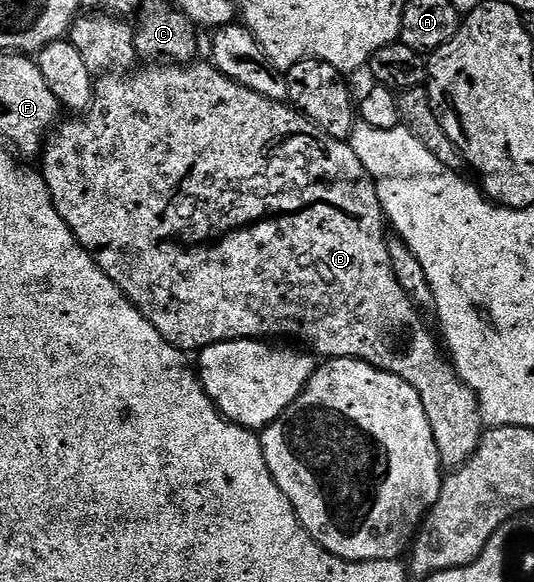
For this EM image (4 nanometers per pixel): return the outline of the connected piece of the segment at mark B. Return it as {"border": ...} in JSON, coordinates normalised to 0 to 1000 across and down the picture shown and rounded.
{"border":[[[360,105],[348,112],[330,112],[324,108],[275,112],[270,113],[275,115],[270,122],[266,119],[255,119],[232,129],[223,125],[195,129],[176,144],[176,170],[159,201],[133,201],[127,211],[124,208],[112,210],[97,223],[96,230],[88,234],[88,242],[81,247],[77,261],[77,275],[81,273],[77,299],[84,313],[88,313],[88,323],[96,333],[99,352],[107,359],[107,366],[114,366],[122,387],[129,387],[129,393],[144,407],[144,414],[170,436],[174,448],[204,476],[204,483],[217,486],[227,497],[227,503],[234,503],[238,515],[281,552],[287,565],[294,565],[294,572],[301,572],[301,579],[309,579],[309,586],[316,586],[322,593],[335,598],[337,603],[345,607],[371,607],[391,593],[406,593],[408,589],[436,586],[438,582],[481,582],[487,586],[545,586],[537,582],[554,582],[556,588],[569,589],[569,593],[560,593],[573,598],[581,608],[605,620],[616,617],[674,617],[706,634],[727,637],[743,648],[751,648],[751,655],[758,655],[766,662],[773,662],[773,668],[781,668],[781,682],[788,682],[788,696],[796,696],[796,710],[803,716],[803,730],[811,737],[811,751],[818,758],[818,778],[822,780],[824,792],[830,794],[831,804],[850,806],[861,802],[867,796],[875,796],[897,768],[897,759],[904,754],[904,742],[908,739],[897,691],[886,675],[886,668],[878,668],[869,662],[863,648],[852,639],[850,631],[845,629],[839,612],[826,601],[826,589],[818,581],[816,570],[813,567],[807,570],[800,564],[800,555],[792,550],[794,536],[779,527],[777,519],[758,503],[758,497],[751,497],[751,490],[743,490],[743,476],[736,476],[736,455],[728,448],[728,428],[725,426],[728,397],[721,388],[721,371],[710,351],[706,325],[702,323],[700,311],[691,304],[684,284],[676,284],[669,263],[661,263],[655,244],[616,235],[592,211],[582,210],[581,204],[573,204],[564,192],[552,189],[551,184],[539,180],[536,175],[489,167],[485,160],[474,160],[474,153],[459,153],[451,146],[444,146],[444,139],[421,132],[421,125],[414,125],[393,107],[373,107]]]}

